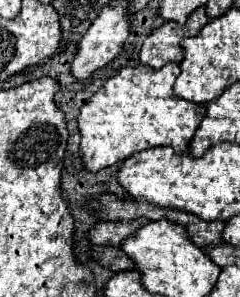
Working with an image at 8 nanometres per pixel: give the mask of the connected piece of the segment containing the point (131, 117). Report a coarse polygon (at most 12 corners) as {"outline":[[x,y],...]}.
{"outline":[[179,64],[127,66],[81,108],[97,172],[149,146],[177,154],[205,104],[175,96]]}

